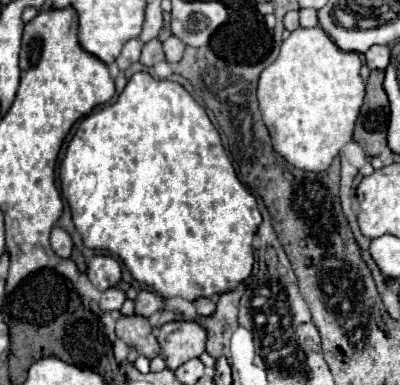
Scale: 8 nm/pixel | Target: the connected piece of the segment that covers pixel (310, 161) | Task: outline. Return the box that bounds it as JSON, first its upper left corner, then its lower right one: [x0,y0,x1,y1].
[257,28,365,172]

